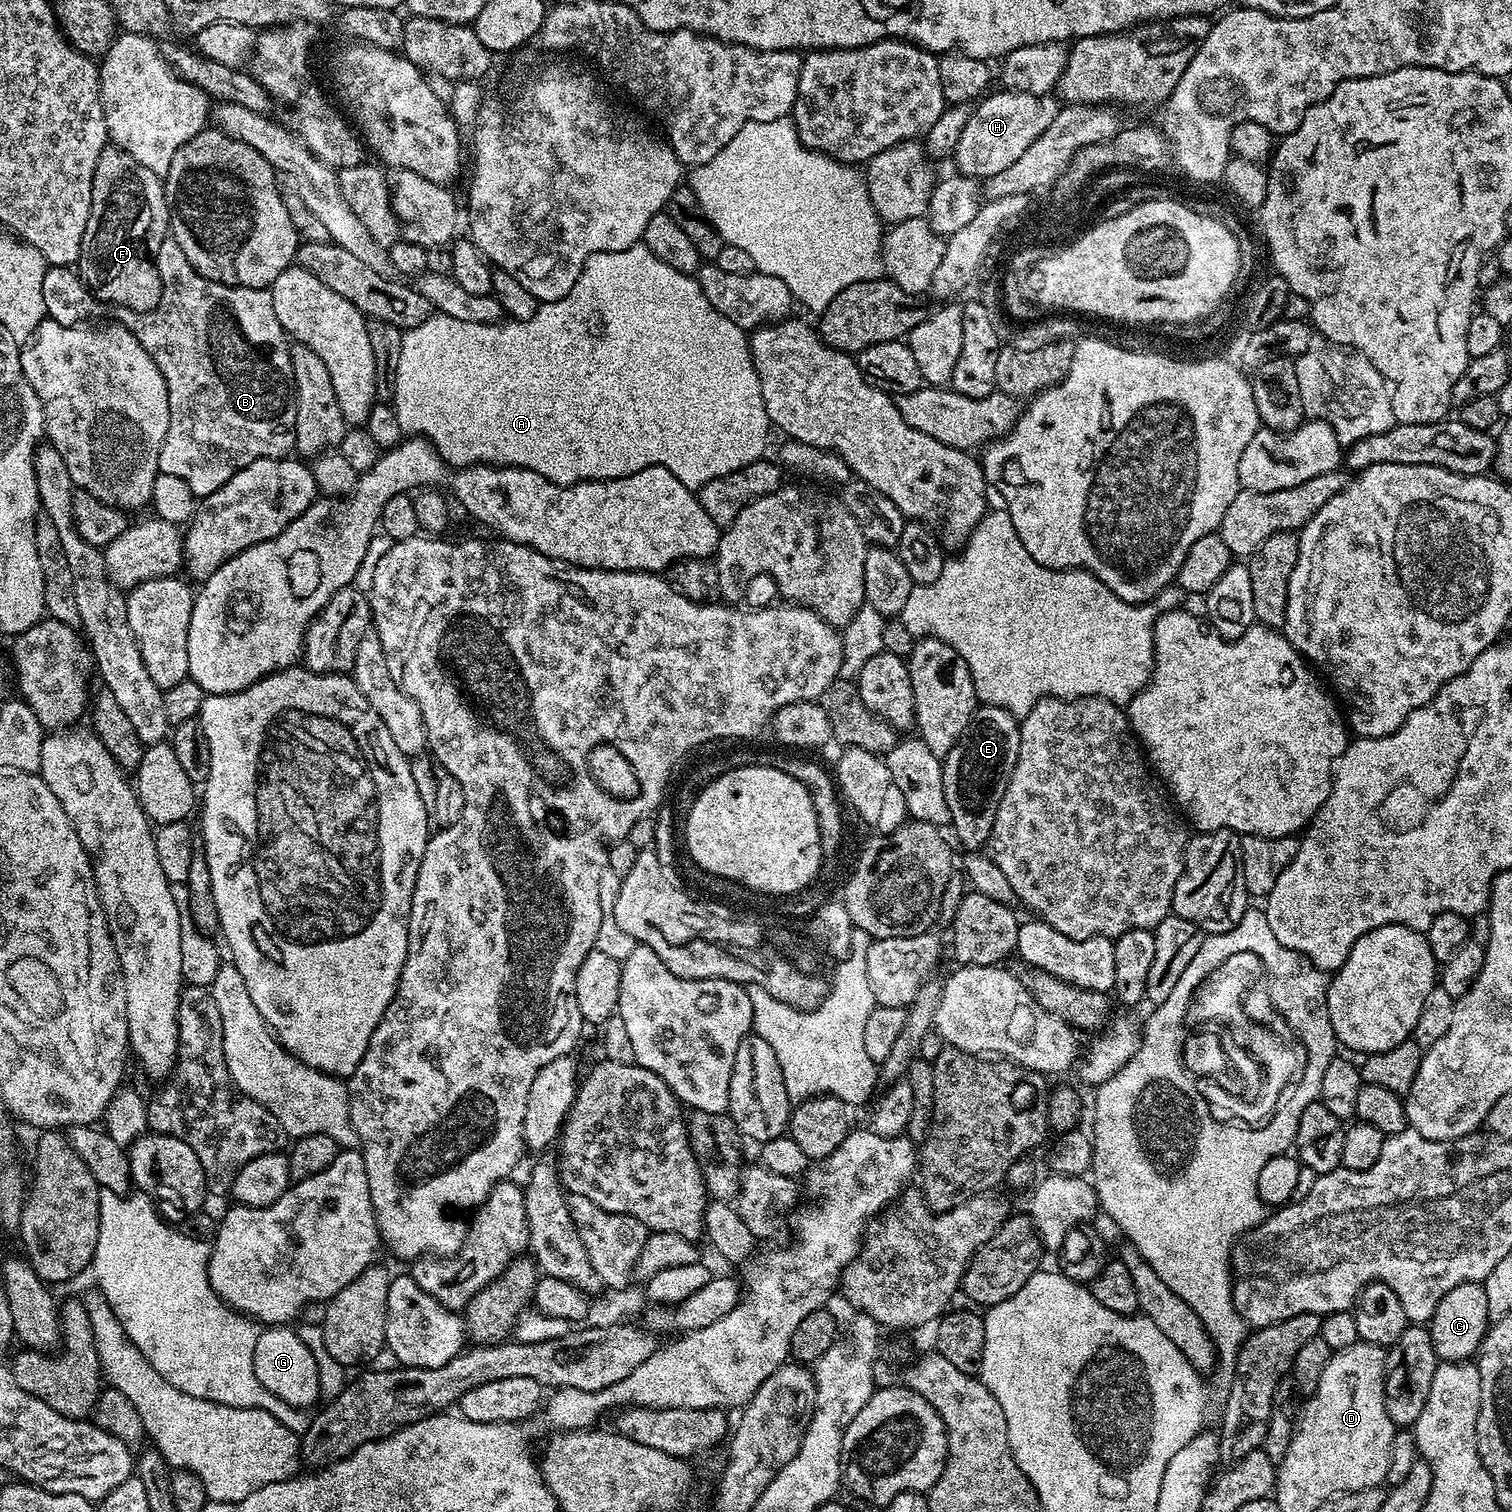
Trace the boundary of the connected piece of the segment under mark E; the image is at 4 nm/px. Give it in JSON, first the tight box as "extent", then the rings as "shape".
{"extent":[942,704,1019,852],"shape":[[[986,704],[977,707],[956,745],[943,757],[942,786],[946,806],[950,809],[949,823],[963,849],[976,852],[991,841],[994,814],[1002,794],[1006,794],[1010,774],[1018,762],[1019,745],[1018,717],[1010,714],[1010,710]]]}

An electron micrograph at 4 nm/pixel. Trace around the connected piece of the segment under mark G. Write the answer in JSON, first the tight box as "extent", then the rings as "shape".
{"extent":[254,1326,321,1409],"shape":[[[272,1326],[261,1331],[254,1350],[255,1376],[264,1389],[288,1405],[307,1409],[321,1397],[320,1375],[311,1348],[302,1342],[296,1330],[290,1329],[288,1326]]]}

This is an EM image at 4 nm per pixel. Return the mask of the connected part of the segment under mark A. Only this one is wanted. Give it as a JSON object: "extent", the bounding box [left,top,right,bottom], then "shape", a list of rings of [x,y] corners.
{"extent":[394,242,770,490],"shape":[[[643,242],[617,252],[599,252],[586,258],[578,282],[562,298],[540,308],[529,320],[479,324],[462,322],[441,314],[404,332],[396,371],[394,407],[398,422],[409,437],[427,440],[445,464],[453,469],[472,464],[491,464],[501,468],[529,468],[555,484],[580,484],[583,480],[613,480],[634,474],[650,466],[662,466],[682,482],[682,486],[699,490],[706,482],[734,474],[742,466],[761,459],[768,444],[770,421],[762,402],[762,386],[752,365],[749,337],[730,318],[726,318],[702,294],[699,279],[682,274],[662,262]]]}

